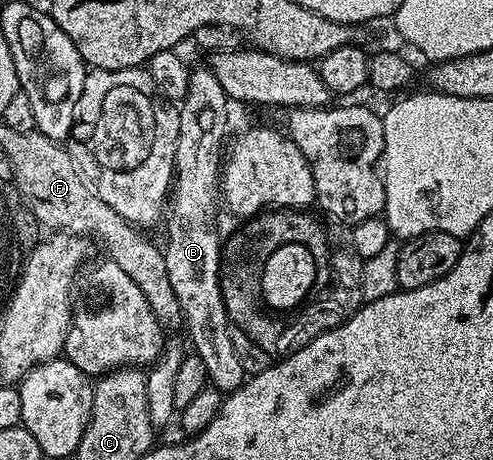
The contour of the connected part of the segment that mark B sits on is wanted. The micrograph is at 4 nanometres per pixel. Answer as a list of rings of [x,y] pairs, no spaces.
[[[203,68],[203,70],[192,69],[187,75],[187,91],[183,97],[183,101],[178,103],[177,109],[179,111],[179,139],[177,140],[177,152],[175,153],[175,173],[173,175],[173,185],[169,191],[169,214],[171,216],[167,220],[167,246],[163,250],[165,256],[165,269],[169,272],[169,280],[173,284],[173,292],[177,292],[177,300],[179,301],[179,309],[181,311],[182,319],[187,322],[187,334],[191,337],[190,349],[201,356],[201,360],[205,360],[205,372],[207,373],[207,380],[210,385],[216,386],[218,390],[223,391],[224,395],[229,395],[237,388],[241,388],[245,381],[245,375],[241,368],[240,361],[237,360],[236,349],[233,348],[233,340],[231,335],[233,333],[232,323],[227,317],[226,302],[223,299],[222,284],[220,282],[220,265],[221,265],[221,250],[219,254],[219,234],[215,231],[215,202],[217,206],[217,199],[221,194],[221,157],[225,152],[225,143],[227,138],[227,106],[229,107],[229,99],[225,88],[221,88],[221,83],[217,81],[217,76],[213,76],[210,68]]]

